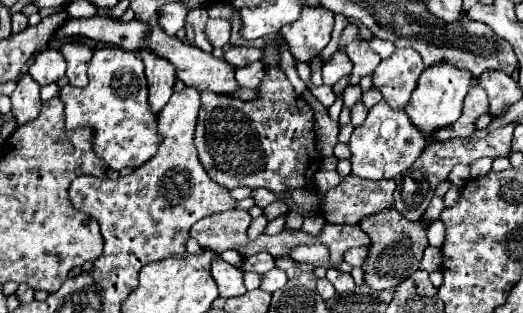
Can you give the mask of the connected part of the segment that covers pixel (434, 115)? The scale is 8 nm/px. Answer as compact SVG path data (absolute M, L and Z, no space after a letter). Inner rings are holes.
M436 63L432 67L426 67L426 71L420 75L418 85L412 93L412 99L404 111L408 113L410 121L428 139L432 135L432 131L436 131L438 127L446 127L460 117L462 101L464 101L470 85L472 85L472 73L470 71L458 69L452 63Z

